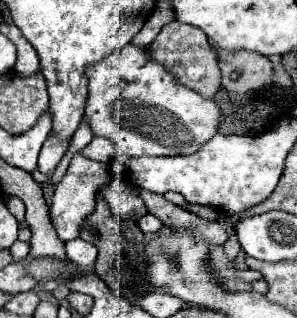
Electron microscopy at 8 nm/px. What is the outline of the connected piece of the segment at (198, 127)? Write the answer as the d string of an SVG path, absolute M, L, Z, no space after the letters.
M126 44L98 64L86 68L86 114L92 134L114 142L126 156L186 156L204 146L220 126L220 108L214 100L176 84L166 68L152 62L144 48Z

